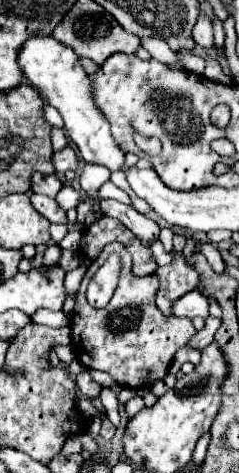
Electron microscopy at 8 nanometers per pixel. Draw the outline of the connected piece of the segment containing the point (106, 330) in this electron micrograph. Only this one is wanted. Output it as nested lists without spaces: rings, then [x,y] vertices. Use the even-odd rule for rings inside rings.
[[[109,244],[105,246],[105,250],[101,252],[101,256],[89,266],[87,274],[83,276],[81,288],[77,292],[77,302],[75,302],[75,310],[71,314],[71,336],[73,336],[73,352],[77,356],[77,360],[87,366],[87,368],[95,368],[95,370],[103,370],[107,374],[111,374],[119,386],[125,388],[143,388],[147,382],[155,382],[161,380],[167,372],[169,372],[169,364],[173,360],[173,354],[183,348],[187,344],[187,340],[195,334],[195,328],[191,324],[189,318],[177,318],[177,316],[165,316],[159,308],[155,308],[155,302],[151,300],[151,296],[155,296],[155,288],[159,288],[159,280],[155,274],[147,276],[147,278],[137,278],[131,274],[131,256],[129,252],[121,246],[121,244]],[[111,254],[119,254],[121,258],[121,274],[119,274],[119,284],[115,288],[115,294],[111,298],[111,302],[107,304],[107,308],[95,310],[89,306],[89,302],[85,300],[85,286],[89,282],[89,278],[93,276],[93,272],[97,272],[97,268],[103,264],[103,260]]]

